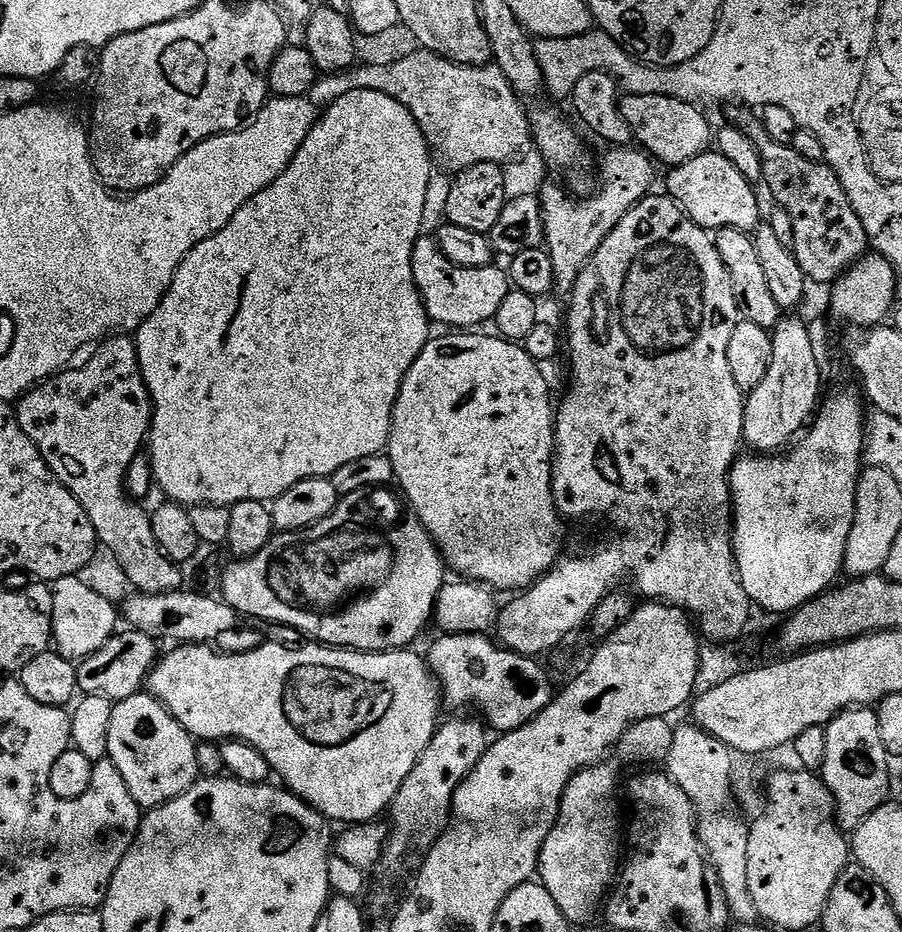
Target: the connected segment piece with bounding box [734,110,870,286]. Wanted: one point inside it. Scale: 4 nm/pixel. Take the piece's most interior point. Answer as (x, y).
(829, 238)

